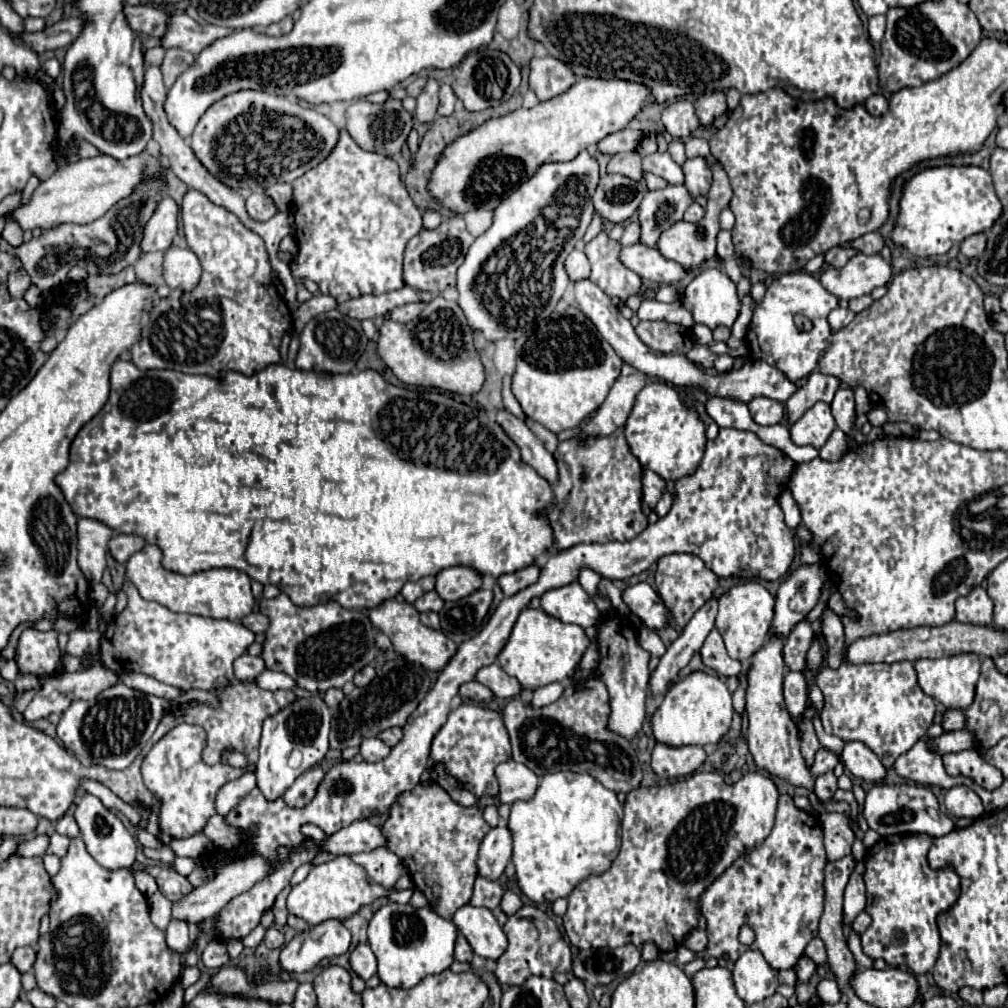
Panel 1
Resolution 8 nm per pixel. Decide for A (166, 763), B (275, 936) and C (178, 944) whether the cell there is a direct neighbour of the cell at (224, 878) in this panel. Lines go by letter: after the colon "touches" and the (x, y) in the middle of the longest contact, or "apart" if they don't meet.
A: apart
B: apart
C: touches (180, 920)

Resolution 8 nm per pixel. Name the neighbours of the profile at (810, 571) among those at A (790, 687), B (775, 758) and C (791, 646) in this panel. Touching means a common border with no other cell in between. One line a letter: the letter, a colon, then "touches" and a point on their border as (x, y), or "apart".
A: apart
B: touches (776, 637)
C: touches (793, 629)

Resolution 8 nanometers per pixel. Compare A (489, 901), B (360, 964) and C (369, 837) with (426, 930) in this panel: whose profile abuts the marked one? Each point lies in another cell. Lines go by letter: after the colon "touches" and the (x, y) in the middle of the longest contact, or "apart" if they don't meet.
A: apart
B: touches (374, 955)
C: apart

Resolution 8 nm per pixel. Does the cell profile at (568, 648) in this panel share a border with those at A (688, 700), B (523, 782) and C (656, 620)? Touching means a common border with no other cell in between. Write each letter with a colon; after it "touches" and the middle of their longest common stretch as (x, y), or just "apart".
A: apart
B: apart
C: apart

